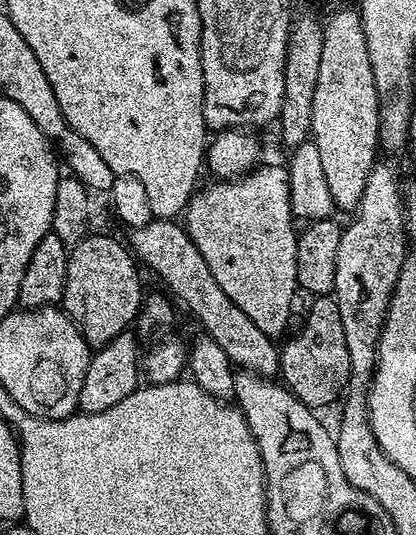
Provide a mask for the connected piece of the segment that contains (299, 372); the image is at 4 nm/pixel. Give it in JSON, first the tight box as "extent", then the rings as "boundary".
{"extent":[279,296,351,408],"boundary":[[[317,296],[310,302],[313,303],[305,314],[305,323],[298,328],[297,334],[290,333],[284,339],[286,342],[280,343],[279,378],[305,406],[318,408],[331,405],[337,397],[338,401],[346,393],[351,374],[351,356],[347,352],[347,336],[343,332],[337,299]]]}

